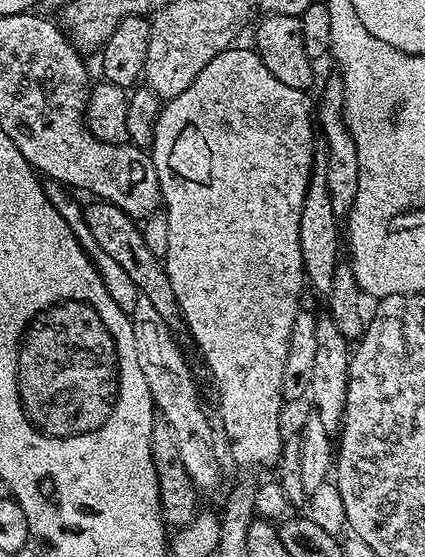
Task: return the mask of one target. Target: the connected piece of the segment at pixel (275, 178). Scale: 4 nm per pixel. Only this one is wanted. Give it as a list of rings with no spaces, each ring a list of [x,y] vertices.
[[[234,46],[226,52],[220,52],[175,98],[164,101],[155,126],[151,155],[159,178],[163,211],[167,214],[167,254],[163,257],[167,277],[171,280],[175,298],[181,308],[183,323],[189,327],[209,372],[213,375],[213,384],[217,387],[217,404],[221,407],[221,424],[225,427],[225,436],[230,440],[229,452],[237,464],[245,470],[272,469],[281,456],[280,418],[283,411],[283,362],[287,362],[287,346],[291,338],[291,322],[302,307],[301,287],[306,287],[305,263],[299,250],[299,214],[303,214],[303,198],[307,194],[309,176],[313,173],[313,132],[315,136],[315,116],[311,111],[311,100],[306,93],[295,90],[295,86],[283,86],[267,66],[257,56],[252,47]]]

